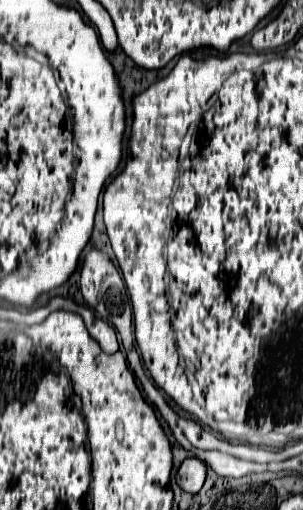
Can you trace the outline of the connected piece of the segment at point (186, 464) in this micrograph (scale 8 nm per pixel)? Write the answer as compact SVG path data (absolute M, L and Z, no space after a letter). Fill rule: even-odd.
M189 457L181 463L181 467L177 469L177 475L175 475L175 481L177 485L187 491L187 493L197 493L201 487L203 487L203 481L205 481L205 475L207 475L207 467L205 463L201 463L199 459L195 457Z

